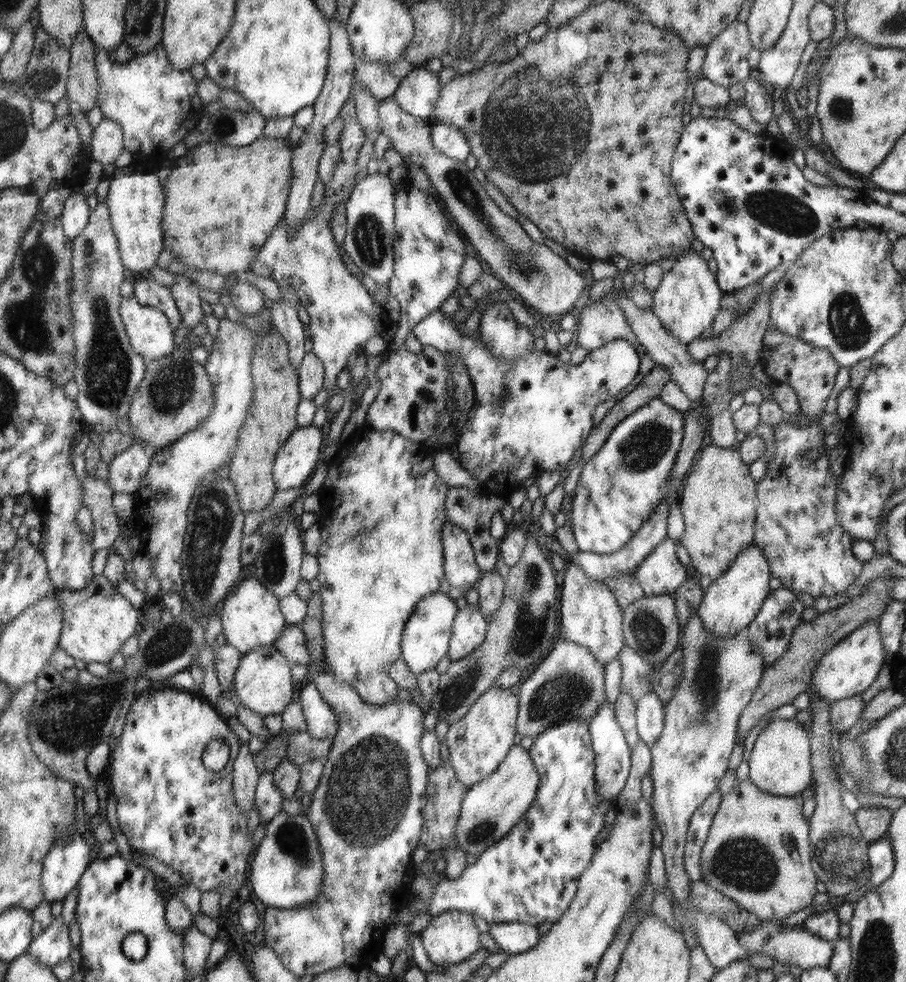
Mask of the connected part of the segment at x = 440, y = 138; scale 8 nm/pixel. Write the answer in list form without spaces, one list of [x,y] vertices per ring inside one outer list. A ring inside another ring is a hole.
[[[432,125],[432,141],[442,154],[449,155],[450,158],[458,162],[465,162],[470,156],[470,145],[465,134],[454,126]]]

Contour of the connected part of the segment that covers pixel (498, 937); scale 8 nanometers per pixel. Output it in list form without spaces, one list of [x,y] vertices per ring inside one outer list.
[[[489,923],[490,936],[496,941],[500,950],[510,955],[521,954],[534,949],[542,936],[538,925],[524,923]]]

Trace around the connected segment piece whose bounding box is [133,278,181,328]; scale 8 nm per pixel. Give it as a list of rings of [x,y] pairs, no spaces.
[[[154,278],[138,279],[134,284],[134,297],[144,306],[153,306],[161,310],[172,326],[176,328],[181,323],[180,311],[176,301],[172,298],[170,289],[161,286]]]

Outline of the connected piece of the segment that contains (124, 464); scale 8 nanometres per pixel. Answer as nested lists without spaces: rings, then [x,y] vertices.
[[[135,442],[109,463],[106,485],[112,489],[113,495],[137,493],[151,462],[152,451]]]

